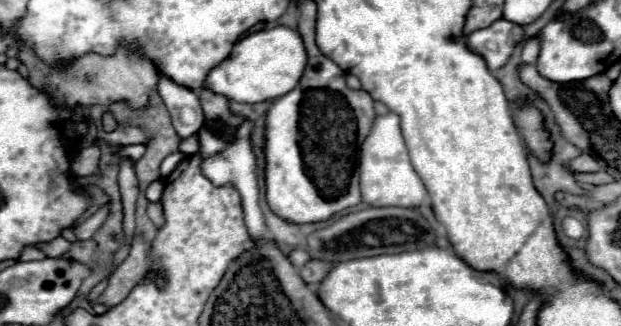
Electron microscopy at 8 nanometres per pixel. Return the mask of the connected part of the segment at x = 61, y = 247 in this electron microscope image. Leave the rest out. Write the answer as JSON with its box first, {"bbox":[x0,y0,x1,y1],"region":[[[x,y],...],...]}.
{"bbox":[37,237,71,257],"region":[[[57,237],[57,239],[53,239],[51,243],[41,243],[41,245],[37,245],[37,247],[43,249],[49,257],[61,257],[63,253],[67,253],[67,251],[71,249],[71,243],[65,241],[63,237]]]}

